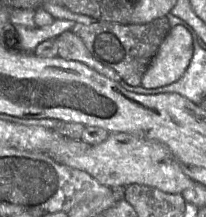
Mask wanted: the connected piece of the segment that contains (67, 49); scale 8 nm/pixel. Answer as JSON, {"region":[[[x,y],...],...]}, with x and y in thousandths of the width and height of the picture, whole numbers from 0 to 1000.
{"region":[[[320,143],[267,175],[282,212],[282,263],[364,281],[422,300],[481,341],[558,373],[587,378],[592,364],[549,318],[505,304],[485,286],[451,272],[437,244],[417,230],[398,184],[354,147]]]}

